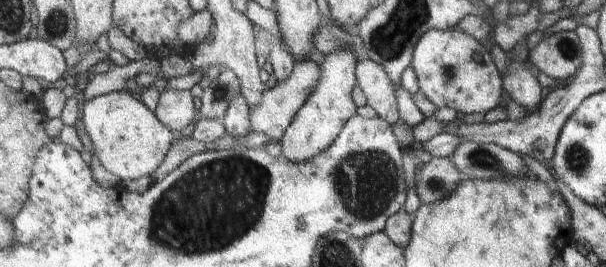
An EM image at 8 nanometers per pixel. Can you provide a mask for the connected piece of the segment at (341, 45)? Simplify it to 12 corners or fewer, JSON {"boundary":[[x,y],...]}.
{"boundary":[[326,21],[317,31],[315,48],[322,54],[353,51],[365,58],[360,35]]}

